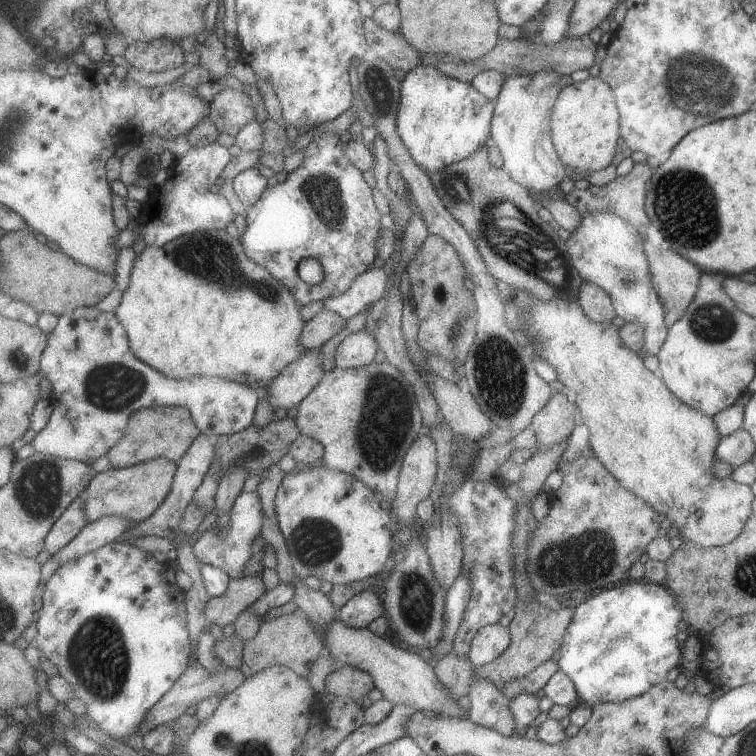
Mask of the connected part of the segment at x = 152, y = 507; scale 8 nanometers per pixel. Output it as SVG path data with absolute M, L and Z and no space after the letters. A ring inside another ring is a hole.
M162 457L133 467L114 468L100 473L83 492L85 509L90 521L108 515L120 515L142 523L147 521L166 502L173 491L179 463Z

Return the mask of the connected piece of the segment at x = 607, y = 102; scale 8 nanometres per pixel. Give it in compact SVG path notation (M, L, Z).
M590 76L584 81L573 82L571 85L566 85L561 90L560 96L553 108L551 116L551 135L559 159L562 160L566 166L571 166L575 172L604 170L604 168L611 164L615 154L618 152L616 142L618 142L618 138L621 137L621 134L619 110L614 91L611 90L609 84L605 83L599 76Z

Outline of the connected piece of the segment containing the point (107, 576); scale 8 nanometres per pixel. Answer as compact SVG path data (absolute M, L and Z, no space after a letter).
M116 541L60 566L44 586L45 590L41 595L41 604L37 618L39 633L34 645L55 664L60 670L60 674L66 677L77 688L78 698L84 702L88 710L87 715L96 722L98 728L115 740L121 741L126 736L132 736L134 733L140 734L141 724L145 722L150 710L170 692L170 689L176 686L178 680L191 667L194 648L189 627L187 592L180 588L176 571L172 563L160 562L153 553L146 552L146 550L142 550L142 548L137 548L126 542Z

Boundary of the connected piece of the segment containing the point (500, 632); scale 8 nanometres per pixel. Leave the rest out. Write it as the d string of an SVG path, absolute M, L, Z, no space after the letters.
M500 623L483 626L473 636L468 658L474 668L496 660L511 643L511 634Z

